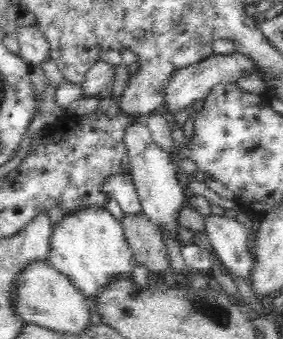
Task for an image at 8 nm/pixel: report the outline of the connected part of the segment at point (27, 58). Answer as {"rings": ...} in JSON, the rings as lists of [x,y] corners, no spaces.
{"rings":[[[37,25],[22,26],[16,36],[20,48],[19,56],[31,68],[40,66],[42,62],[50,59],[50,44]]]}

